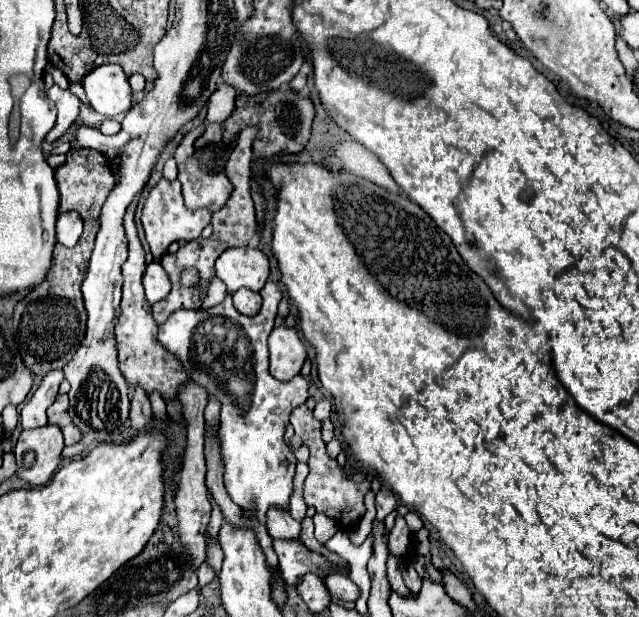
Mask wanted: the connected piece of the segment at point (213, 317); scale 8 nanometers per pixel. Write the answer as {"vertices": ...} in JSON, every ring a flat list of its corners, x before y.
{"vertices":[[266,282,261,290,261,312,255,316,245,316,235,310,231,302,231,294,227,298,209,308,209,310,177,310,173,312,161,326,159,326,159,342,177,358,181,360,187,376,197,384,205,386,209,396,217,396,221,402,221,452,225,456,225,488,231,500,247,510,253,512,259,522,265,524,267,510,271,506,289,510,289,498,293,494,293,478,295,478,295,454,285,444,283,434,285,426,289,424,289,414,293,408,301,406,307,400,307,380,299,374,289,382,279,382,269,374,267,368,267,338,273,330,273,320,277,316,277,304,283,298,281,288,275,282]]}

